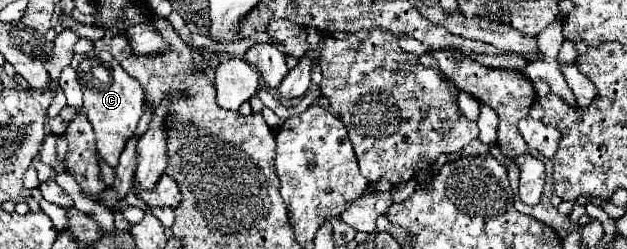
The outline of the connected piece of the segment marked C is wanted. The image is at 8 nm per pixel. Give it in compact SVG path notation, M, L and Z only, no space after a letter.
M101 53L97 61L91 65L81 65L81 55L75 55L71 61L71 67L77 71L79 83L83 87L83 113L87 115L95 139L97 139L97 153L115 167L119 161L119 155L125 147L125 141L135 133L137 121L143 115L145 107L145 93L137 79L127 75L119 61L111 57L109 53Z

